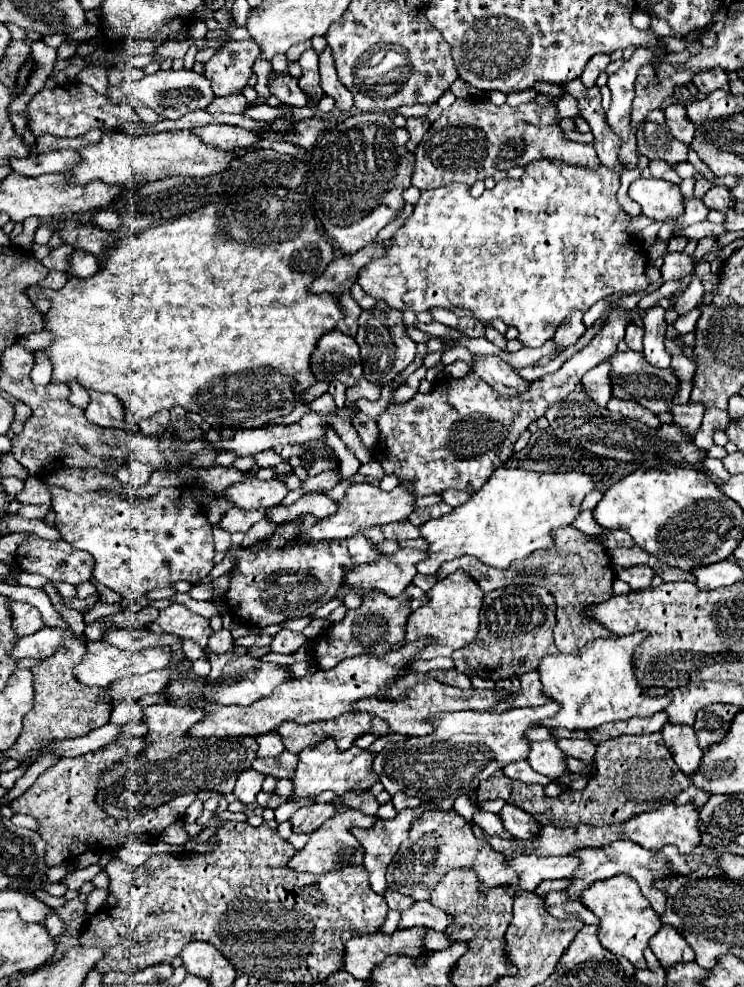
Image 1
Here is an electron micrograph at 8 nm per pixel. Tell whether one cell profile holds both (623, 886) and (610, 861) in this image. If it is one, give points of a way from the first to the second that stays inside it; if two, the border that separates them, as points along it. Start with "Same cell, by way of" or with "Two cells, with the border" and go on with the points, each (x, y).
Two cells, with the border (592, 885), (594, 882), (616, 877), (618, 874), (626, 874), (626, 876), (633, 878), (637, 882), (641, 893), (648, 900)

